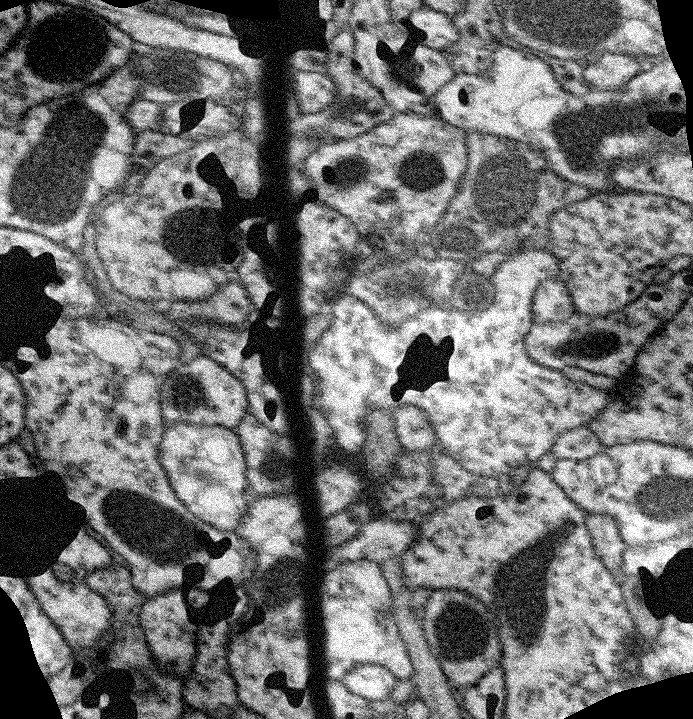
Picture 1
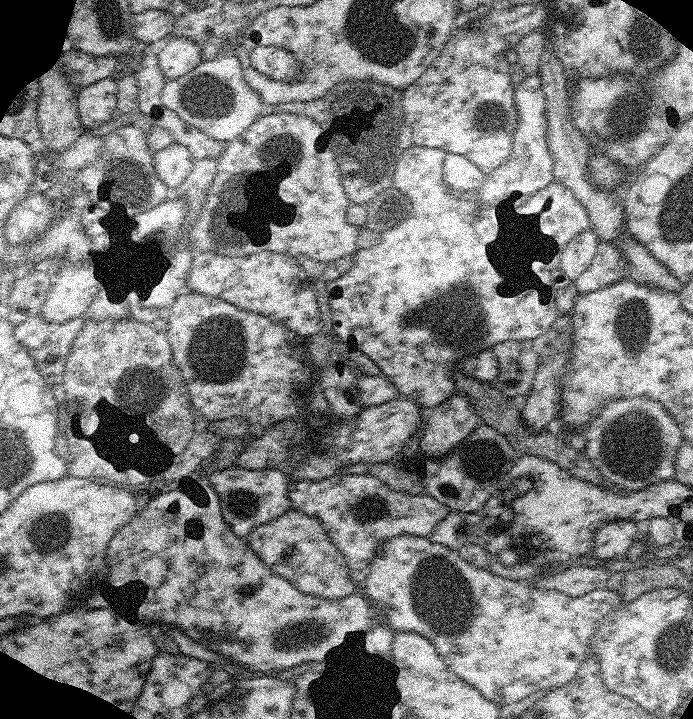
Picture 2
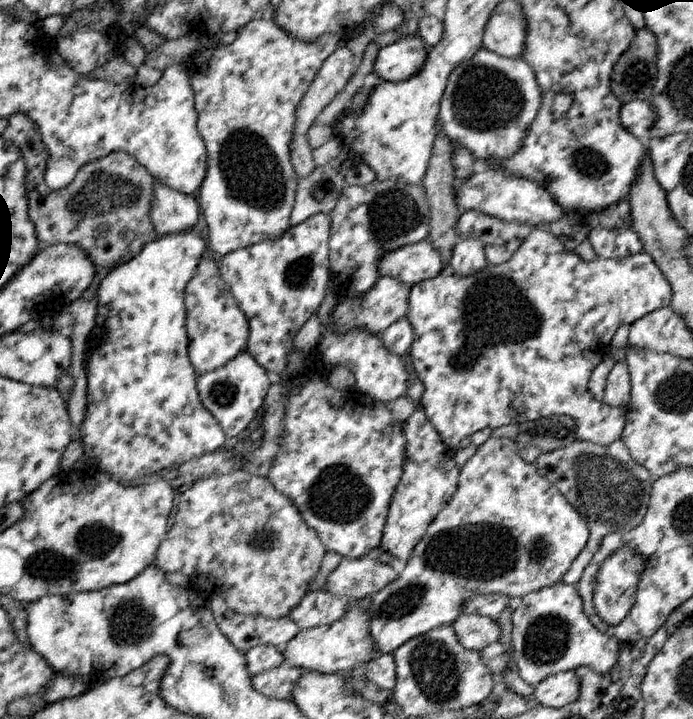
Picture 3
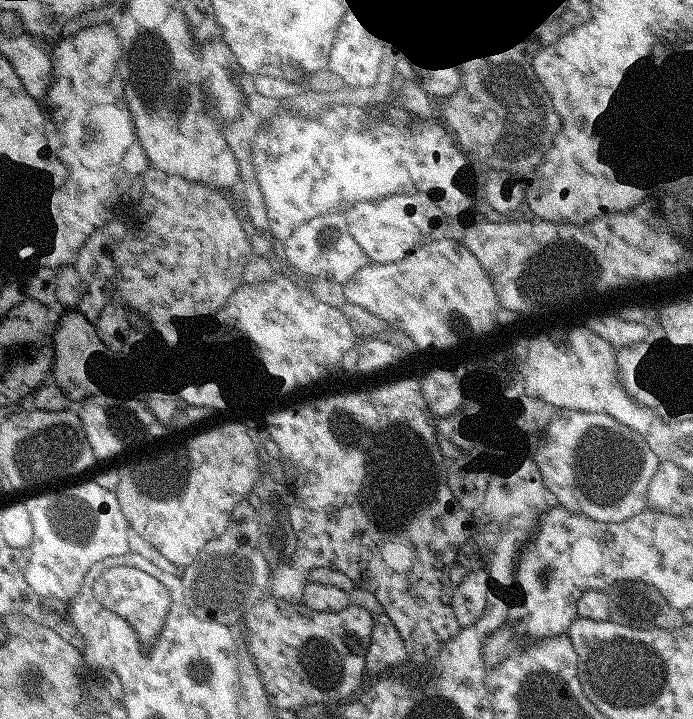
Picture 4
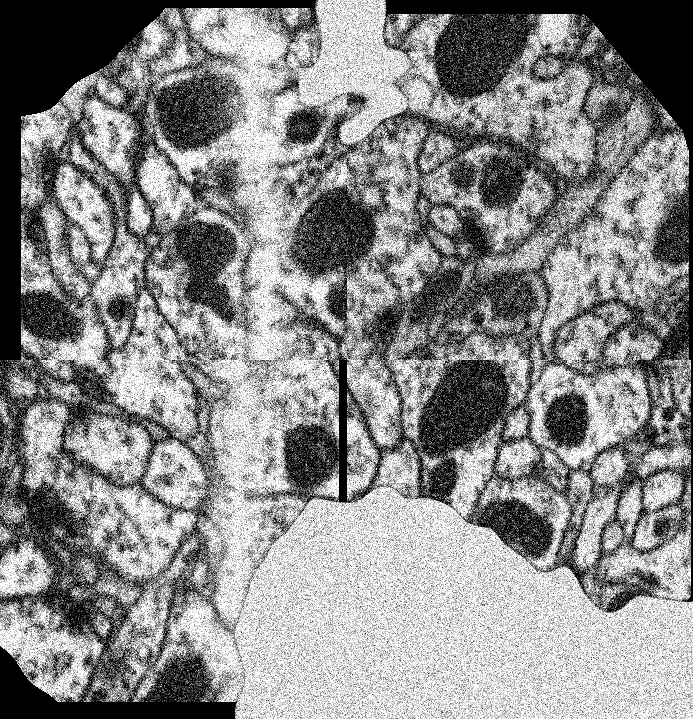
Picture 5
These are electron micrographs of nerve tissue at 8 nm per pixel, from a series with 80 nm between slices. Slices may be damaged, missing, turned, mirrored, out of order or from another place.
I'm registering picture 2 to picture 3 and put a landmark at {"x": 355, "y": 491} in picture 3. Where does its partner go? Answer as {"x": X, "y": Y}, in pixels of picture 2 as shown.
{"x": 230, "y": 341}

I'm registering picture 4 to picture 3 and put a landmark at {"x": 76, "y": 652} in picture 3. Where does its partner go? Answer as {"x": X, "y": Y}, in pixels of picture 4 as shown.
{"x": 63, "y": 82}

